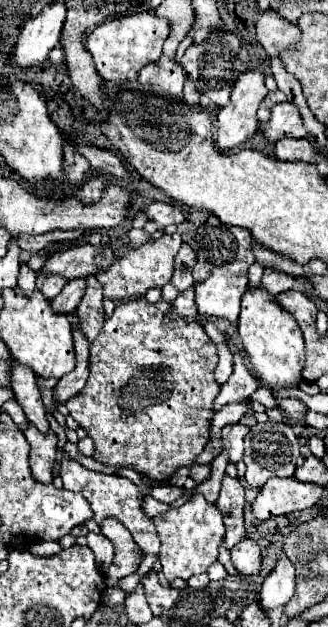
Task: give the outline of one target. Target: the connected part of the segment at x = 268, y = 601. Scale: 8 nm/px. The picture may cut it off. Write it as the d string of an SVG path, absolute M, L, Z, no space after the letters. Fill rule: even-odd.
M282 555L280 561L276 563L276 567L272 569L272 573L262 583L262 589L258 595L260 607L264 611L284 607L290 601L290 597L294 595L294 585L296 585L294 579L296 579L294 565L290 563L290 559L286 555Z

